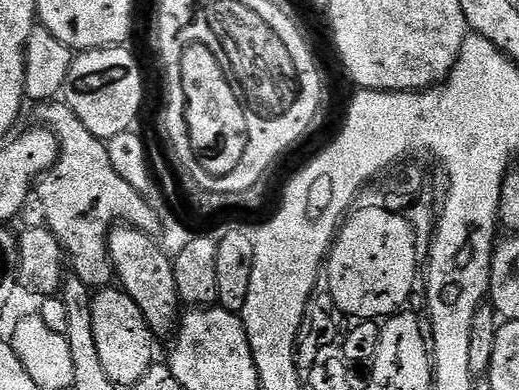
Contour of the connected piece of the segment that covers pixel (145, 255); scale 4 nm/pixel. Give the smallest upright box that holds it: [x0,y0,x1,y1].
[109,227,182,338]

